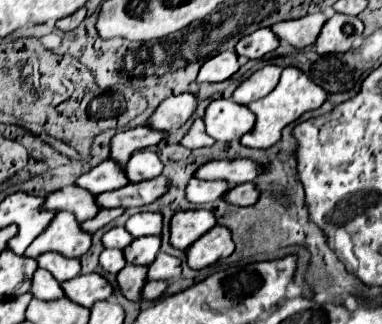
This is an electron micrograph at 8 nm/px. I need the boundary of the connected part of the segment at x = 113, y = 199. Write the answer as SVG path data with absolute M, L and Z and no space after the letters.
M156 177L152 181L140 181L140 183L128 183L116 191L106 191L96 195L96 205L100 207L140 207L156 201L156 197L164 195L168 189L166 177Z

